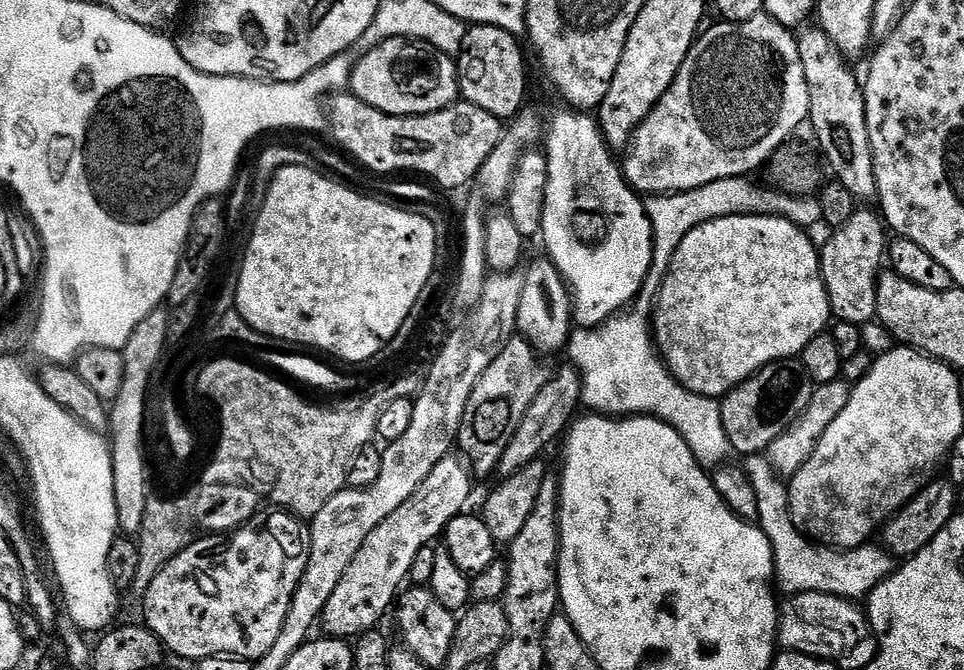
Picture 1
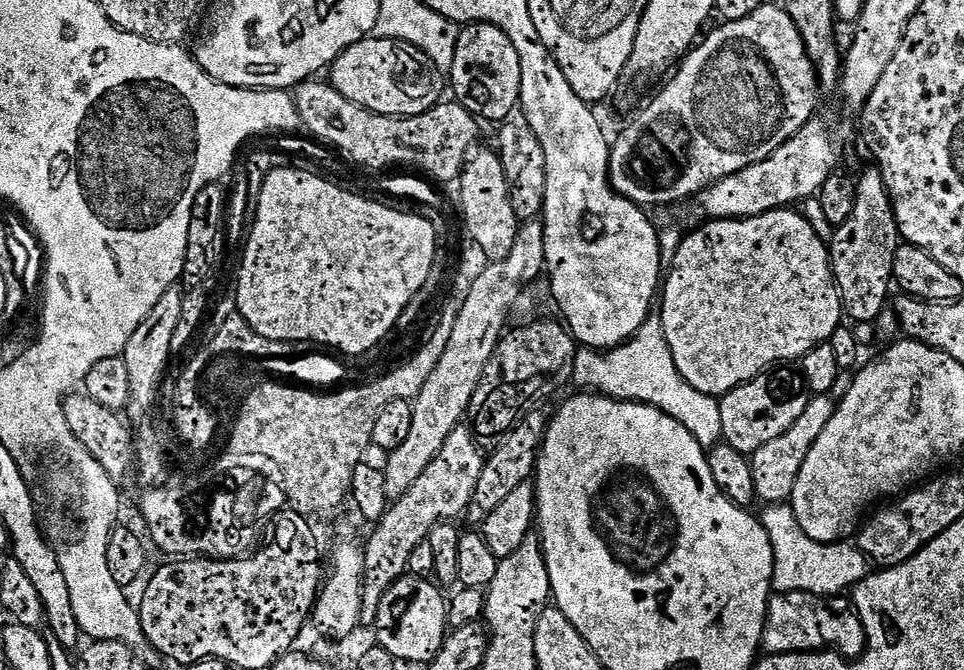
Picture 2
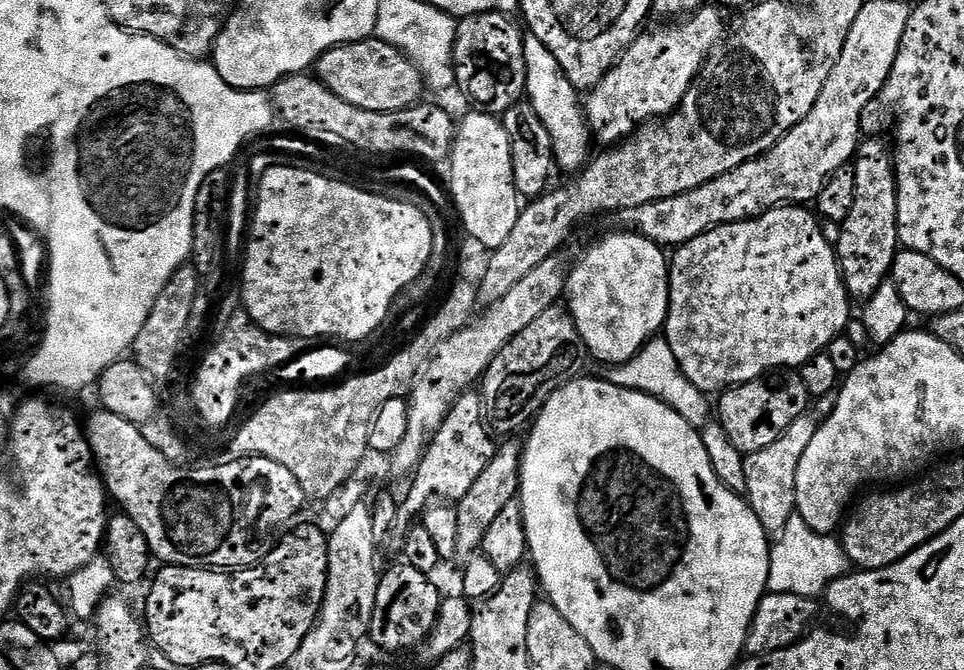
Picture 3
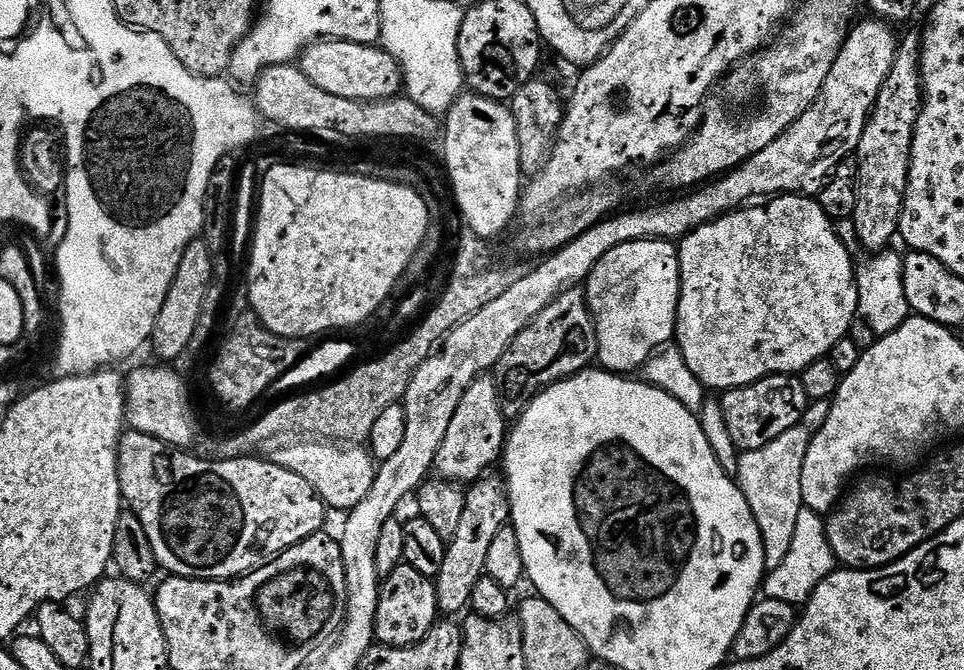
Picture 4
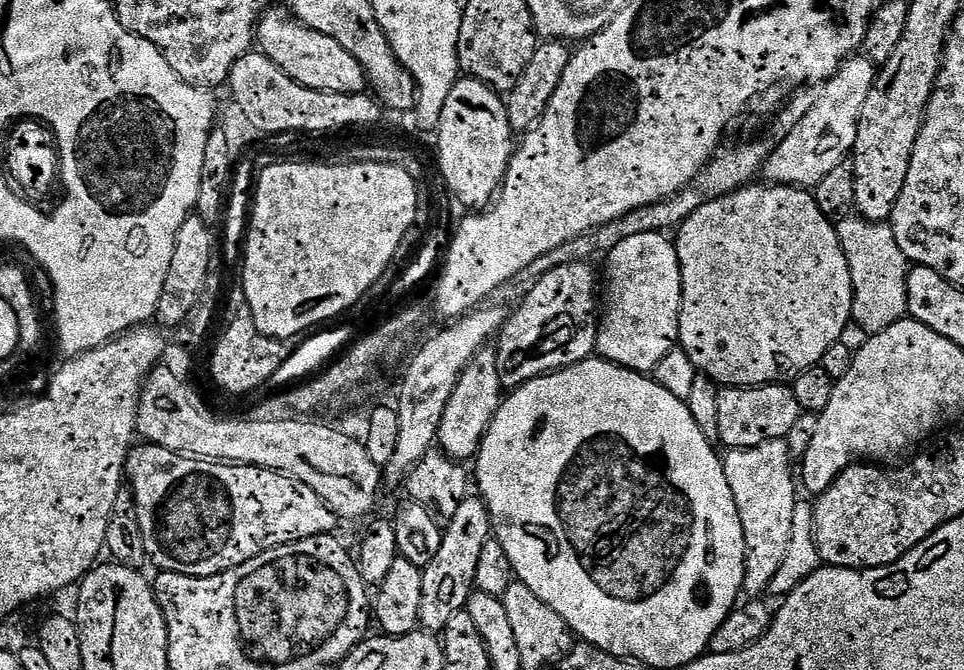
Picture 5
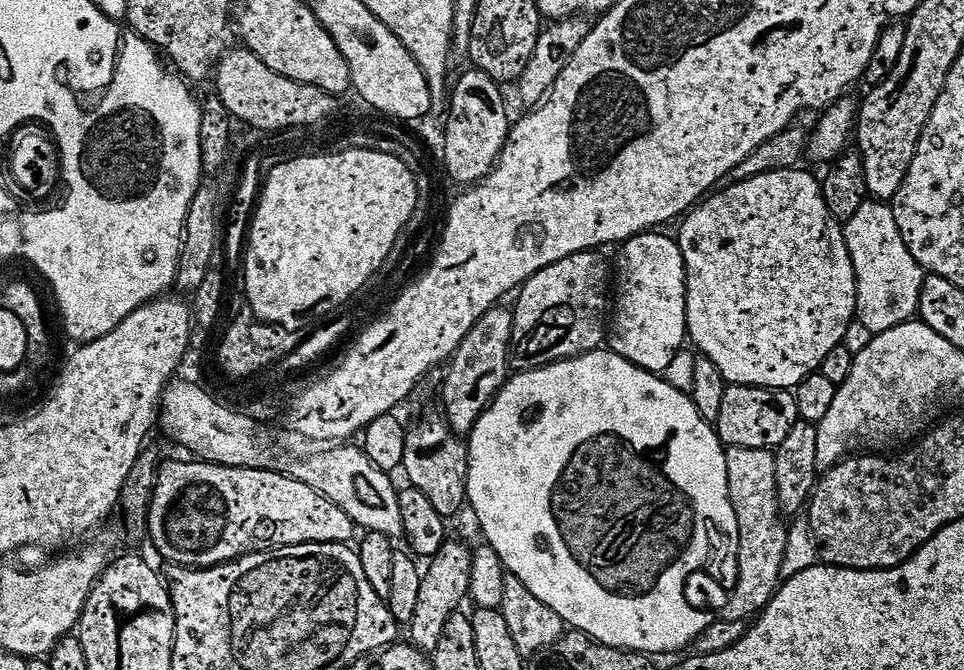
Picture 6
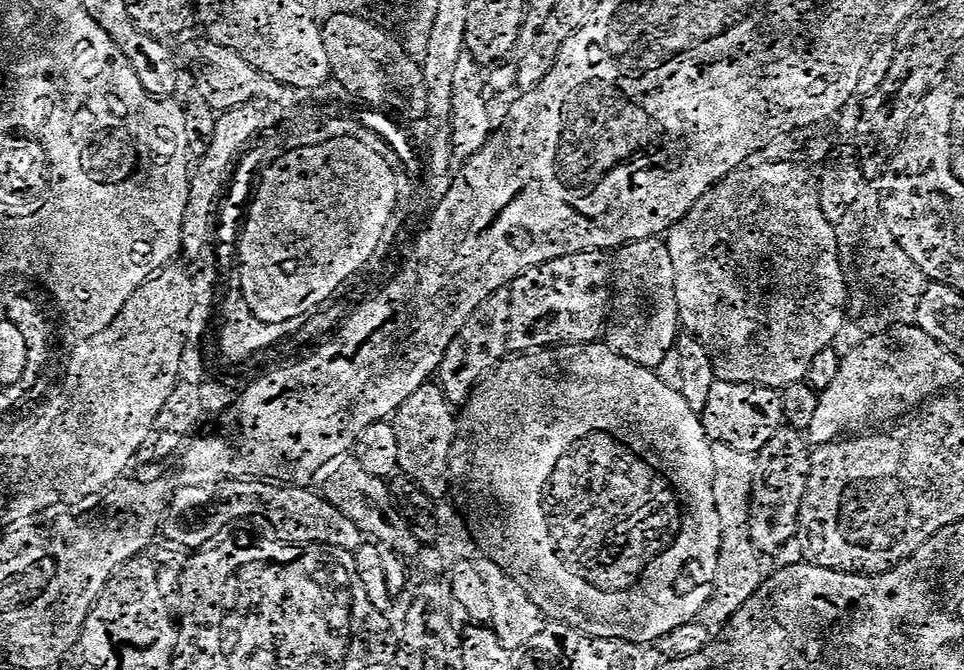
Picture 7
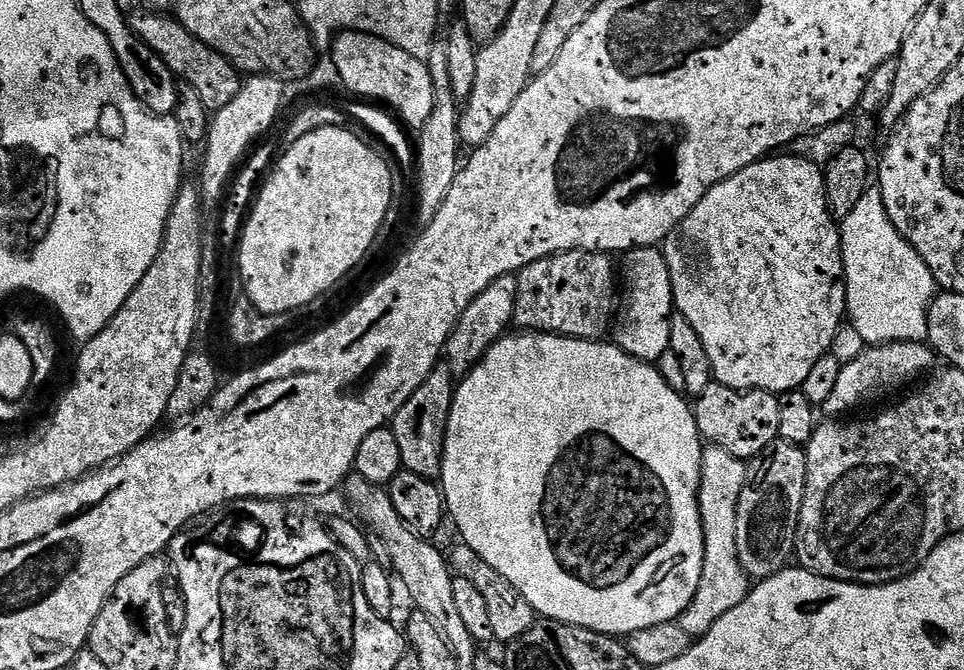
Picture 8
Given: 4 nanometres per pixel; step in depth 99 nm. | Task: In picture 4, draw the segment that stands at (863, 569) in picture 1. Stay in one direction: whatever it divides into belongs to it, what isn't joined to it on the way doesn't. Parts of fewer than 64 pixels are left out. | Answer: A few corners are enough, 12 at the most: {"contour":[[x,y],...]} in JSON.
{"contour":[[801,507],[793,538],[762,581],[793,606],[837,567],[821,513]]}

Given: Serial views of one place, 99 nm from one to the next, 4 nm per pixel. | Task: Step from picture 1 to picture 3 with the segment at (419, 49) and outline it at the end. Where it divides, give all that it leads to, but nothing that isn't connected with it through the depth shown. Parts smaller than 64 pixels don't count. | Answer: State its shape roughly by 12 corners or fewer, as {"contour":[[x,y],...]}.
{"contour":[[383,38],[323,52],[314,75],[362,110],[421,103],[424,75]]}

